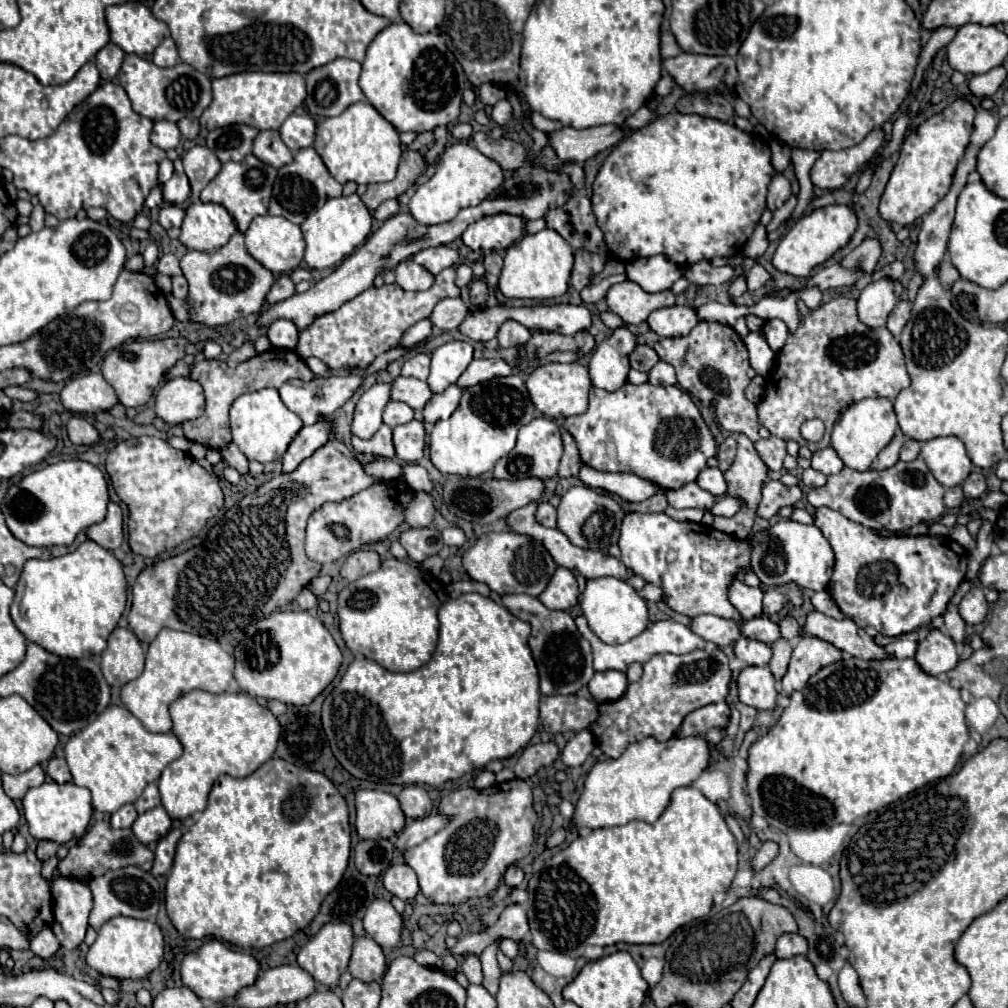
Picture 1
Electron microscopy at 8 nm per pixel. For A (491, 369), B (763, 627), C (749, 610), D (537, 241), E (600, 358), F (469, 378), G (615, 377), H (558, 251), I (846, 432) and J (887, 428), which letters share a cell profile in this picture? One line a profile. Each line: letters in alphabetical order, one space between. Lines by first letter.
A F
B
C
D H
E G
I J

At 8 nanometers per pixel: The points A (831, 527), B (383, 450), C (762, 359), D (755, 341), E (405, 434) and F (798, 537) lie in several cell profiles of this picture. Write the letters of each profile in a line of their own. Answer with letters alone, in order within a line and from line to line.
A
B
C D
E
F

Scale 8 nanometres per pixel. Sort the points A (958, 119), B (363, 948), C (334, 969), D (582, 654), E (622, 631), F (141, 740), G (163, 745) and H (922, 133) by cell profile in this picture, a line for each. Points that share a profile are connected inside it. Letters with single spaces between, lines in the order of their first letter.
A H
B
C
D
E
F G

